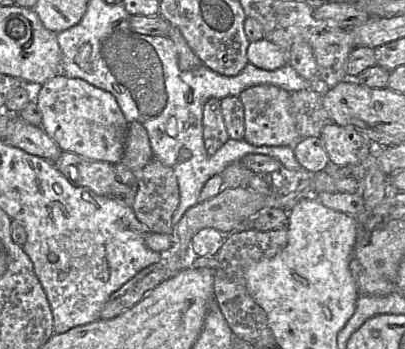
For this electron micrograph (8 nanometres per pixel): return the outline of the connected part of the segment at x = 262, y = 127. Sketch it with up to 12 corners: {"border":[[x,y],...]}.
{"border":[[249,87],[244,140],[254,146],[294,146],[300,140],[290,92]]}

